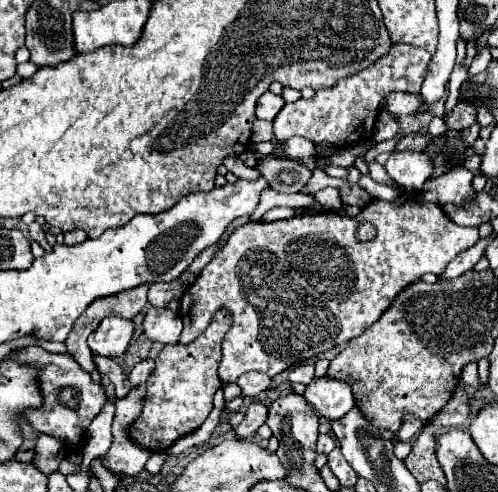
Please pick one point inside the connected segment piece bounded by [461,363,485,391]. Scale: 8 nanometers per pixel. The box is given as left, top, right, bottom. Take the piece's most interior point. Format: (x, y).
(469, 376)

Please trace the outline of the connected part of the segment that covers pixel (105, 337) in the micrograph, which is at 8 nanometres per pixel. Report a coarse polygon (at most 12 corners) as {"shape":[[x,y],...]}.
{"shape":[[105,317],[89,335],[93,353],[119,357],[133,339],[133,321]]}

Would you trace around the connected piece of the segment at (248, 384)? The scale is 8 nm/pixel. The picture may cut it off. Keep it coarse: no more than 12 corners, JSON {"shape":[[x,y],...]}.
{"shape":[[257,371],[245,373],[237,385],[243,395],[271,389],[271,377]]}

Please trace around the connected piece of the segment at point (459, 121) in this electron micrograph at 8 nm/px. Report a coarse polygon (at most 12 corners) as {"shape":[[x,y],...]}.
{"shape":[[459,101],[445,115],[449,129],[467,129],[477,121],[477,109]]}

